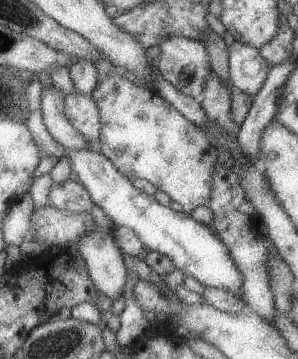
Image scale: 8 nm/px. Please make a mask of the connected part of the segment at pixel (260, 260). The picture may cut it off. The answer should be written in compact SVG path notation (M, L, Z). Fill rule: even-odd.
M221 160L213 166L213 190L209 196L209 202L205 204L213 212L211 228L219 236L219 240L227 246L229 256L235 264L235 268L241 272L241 300L245 302L247 310L257 312L267 324L273 326L275 320L275 300L269 284L269 274L267 274L267 254L275 250L273 240L267 234L267 228L263 226L261 218L255 214L255 208L251 206L251 200L245 196L243 186L239 184L237 174L227 168Z

